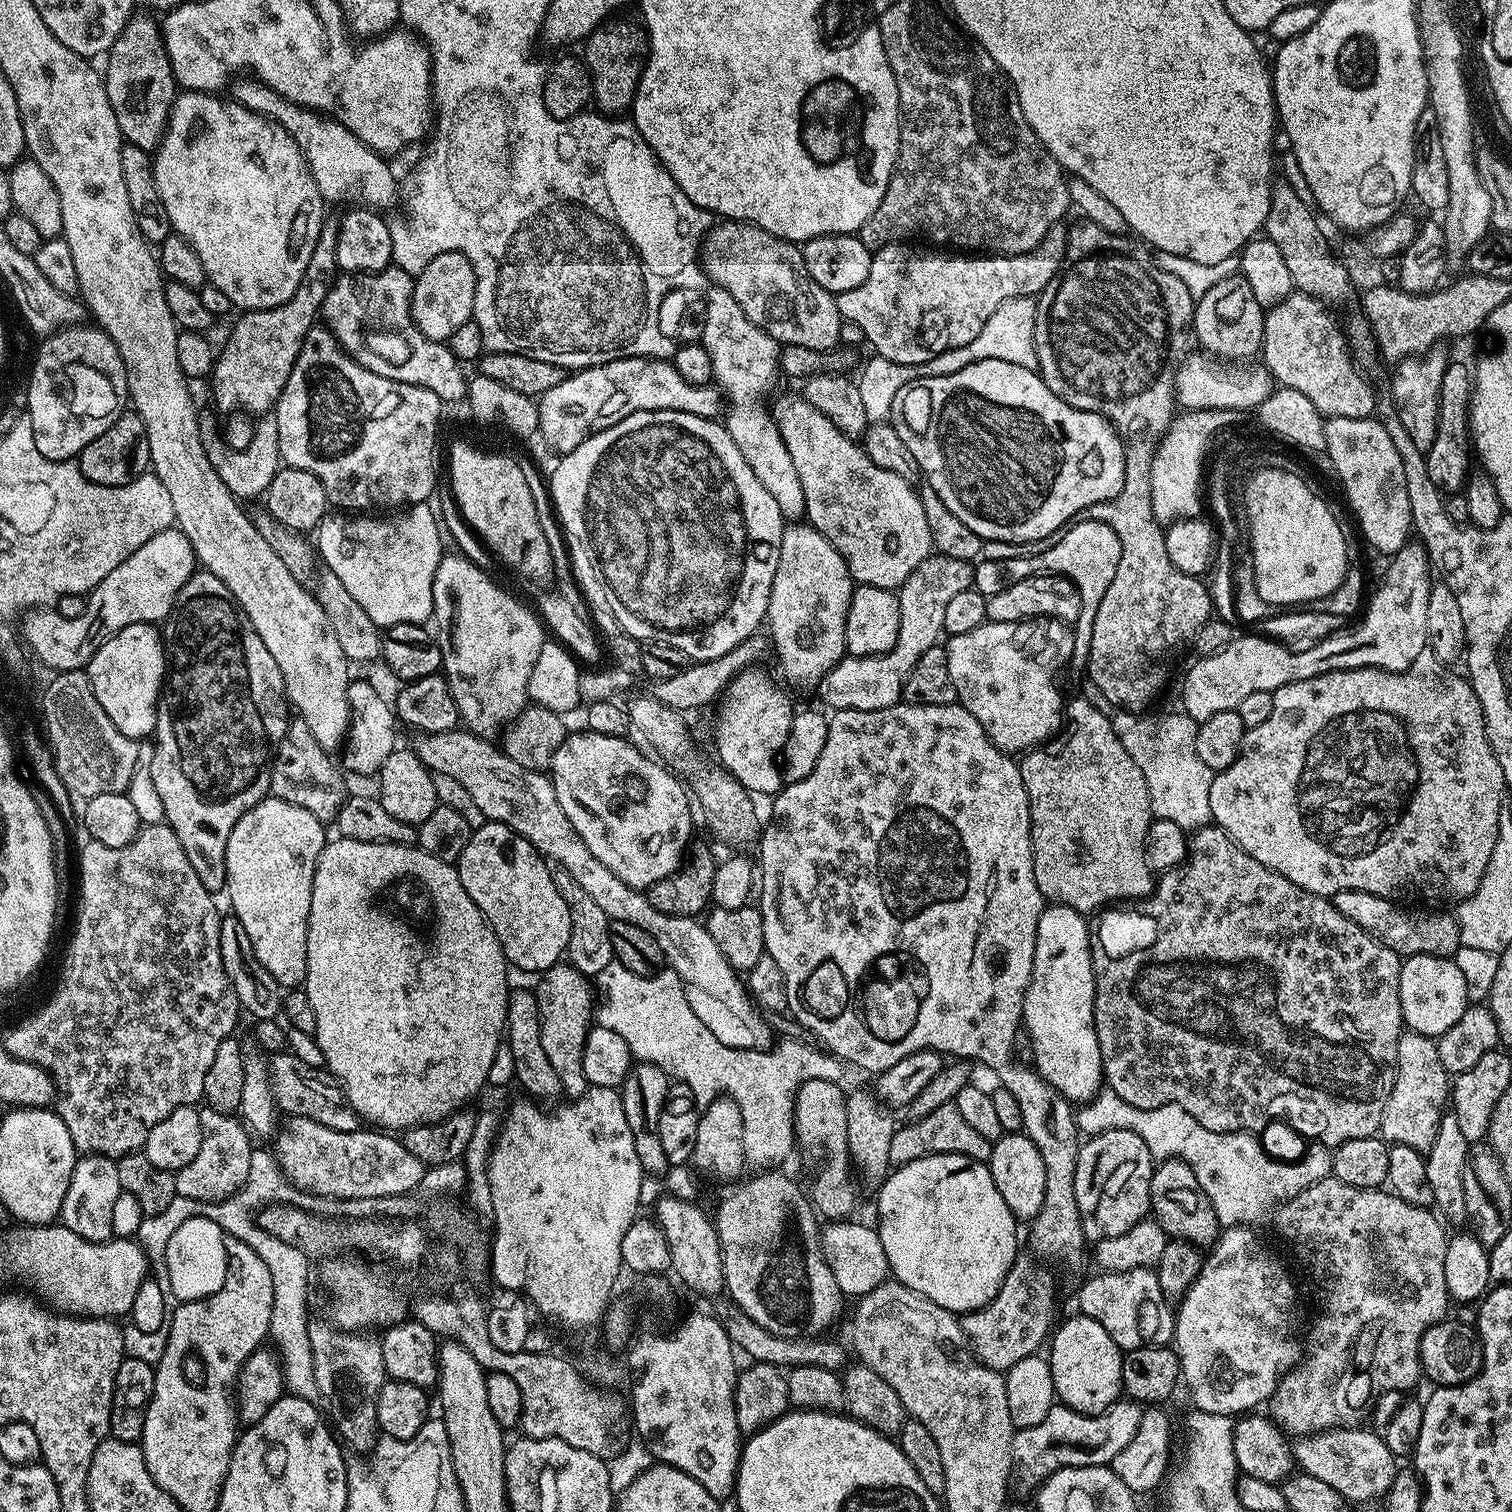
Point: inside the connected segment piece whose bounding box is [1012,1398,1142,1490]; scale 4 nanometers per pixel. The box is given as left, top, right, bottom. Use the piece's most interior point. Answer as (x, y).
(1064, 1439)

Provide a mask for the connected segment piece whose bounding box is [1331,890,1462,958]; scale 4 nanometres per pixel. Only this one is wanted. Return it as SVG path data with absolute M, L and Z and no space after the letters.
M1346 890L1331 897L1331 902L1350 922L1362 926L1366 934L1370 934L1380 944L1390 950L1399 952L1401 957L1407 958L1418 954L1431 956L1447 956L1452 958L1462 945L1460 928L1462 924L1455 915L1448 910L1417 910L1412 906L1401 906L1399 903L1387 900L1374 894L1366 894L1358 890Z

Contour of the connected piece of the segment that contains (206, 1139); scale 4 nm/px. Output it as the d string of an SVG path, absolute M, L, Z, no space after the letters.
M207 1106L200 1108L202 1118L202 1147L190 1166L175 1173L176 1195L195 1200L201 1206L221 1204L239 1192L250 1174L250 1154L253 1137L247 1127L235 1115L219 1112Z

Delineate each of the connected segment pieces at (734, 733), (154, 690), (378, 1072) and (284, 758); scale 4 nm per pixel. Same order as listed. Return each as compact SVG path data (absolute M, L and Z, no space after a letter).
M760 666L747 668L724 689L719 701L720 721L716 724L716 752L722 767L748 793L772 798L782 787L778 757L788 741L794 707L787 694L776 688L775 682L762 669Z
M155 623L126 626L110 637L86 665L94 698L106 710L110 722L137 742L156 731L156 705L166 679L166 653L161 629Z
M343 838L329 839L314 870L314 886L310 894L310 918L306 934L306 978L302 990L314 1006L315 1038L324 1055L327 1071L340 1081L340 1087L348 1096L350 1105L361 1121L380 1130L403 1130L419 1124L437 1124L450 1114L461 1111L471 1096L488 1084L490 1062L494 1062L494 1050L502 1042L508 1022L508 972L510 965L492 927L484 921L484 915L474 906L466 886L460 881L460 869L456 864L442 862L434 854L426 854L419 846L410 844L367 844Z
M293 719L284 731L282 742L276 747L276 758L271 763L271 795L282 802L302 806L302 810L310 810L310 814L314 814L314 818L322 822L335 821L338 810L344 805L349 792L344 785L345 773L340 773L335 762L328 756L331 756L329 749L323 748L318 738L310 734L310 726L306 726L302 719Z

